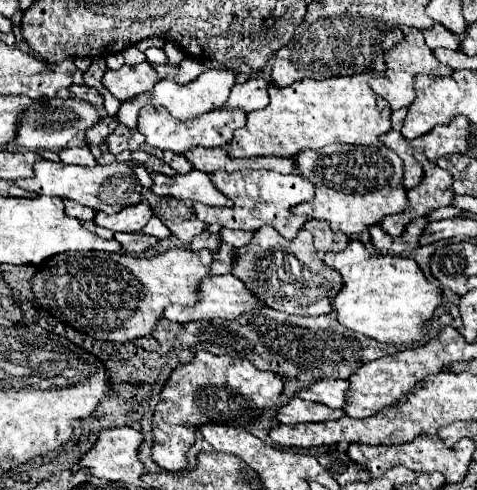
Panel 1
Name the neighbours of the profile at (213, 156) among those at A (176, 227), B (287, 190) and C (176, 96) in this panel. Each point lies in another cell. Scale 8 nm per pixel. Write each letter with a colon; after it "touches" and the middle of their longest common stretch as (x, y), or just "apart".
A: apart
B: touches (227, 171)
C: apart

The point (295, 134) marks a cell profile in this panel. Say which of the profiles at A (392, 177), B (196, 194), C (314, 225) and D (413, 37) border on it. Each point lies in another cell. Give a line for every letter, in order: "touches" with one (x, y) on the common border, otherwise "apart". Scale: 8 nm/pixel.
A: touches (336, 143)
B: apart
C: apart
D: touches (378, 94)

